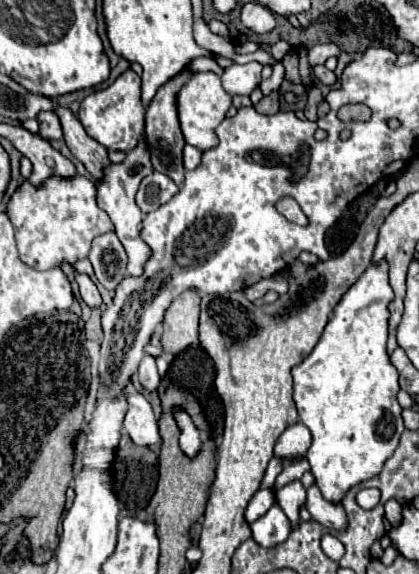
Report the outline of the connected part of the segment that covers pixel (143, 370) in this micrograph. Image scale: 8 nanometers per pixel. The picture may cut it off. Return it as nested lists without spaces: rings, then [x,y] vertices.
[[[145,355],[145,357],[141,359],[141,365],[139,365],[137,373],[139,373],[139,383],[143,385],[143,389],[147,389],[147,391],[157,391],[157,389],[161,387],[161,377],[159,377],[155,359],[153,359],[151,355]]]

